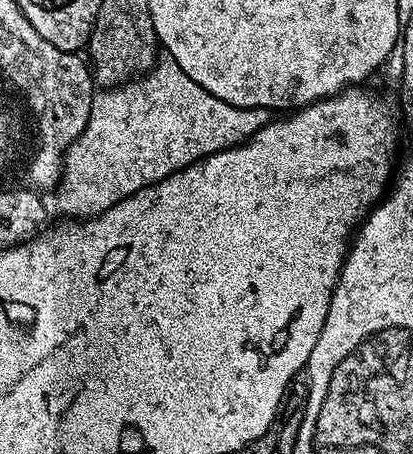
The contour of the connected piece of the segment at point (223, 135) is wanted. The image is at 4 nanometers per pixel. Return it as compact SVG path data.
M162 54L154 66L136 81L101 89L94 94L86 128L66 150L61 180L51 193L44 196L46 216L84 221L103 215L107 209L118 206L139 189L163 181L168 175L182 171L209 155L247 142L270 119L268 107L236 107L227 101L219 101L219 97L207 93L207 89L195 85L195 81L179 69L169 54Z

